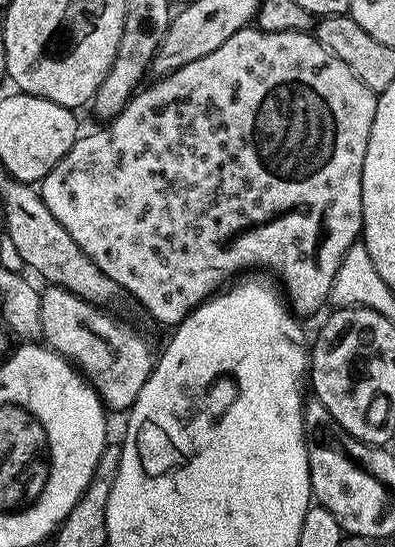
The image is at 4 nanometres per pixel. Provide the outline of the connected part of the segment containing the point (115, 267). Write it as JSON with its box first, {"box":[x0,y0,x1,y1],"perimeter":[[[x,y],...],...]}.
{"box":[39,26,378,326],"perimeter":[[[250,26],[239,30],[235,34],[231,34],[231,38],[227,38],[227,42],[223,42],[223,46],[218,46],[217,49],[211,50],[211,54],[205,55],[204,58],[195,58],[195,62],[187,62],[187,66],[179,66],[179,70],[169,72],[166,76],[154,79],[152,82],[154,84],[150,88],[148,86],[142,87],[140,91],[134,94],[125,103],[123,110],[118,116],[113,117],[112,120],[101,126],[98,132],[89,132],[86,136],[85,133],[78,135],[77,140],[67,150],[67,154],[63,158],[60,158],[58,164],[40,180],[39,191],[41,198],[47,208],[51,210],[51,214],[55,216],[59,225],[67,230],[71,238],[75,240],[76,245],[79,246],[79,249],[83,250],[87,258],[103,274],[111,278],[112,281],[117,282],[125,294],[128,294],[130,297],[133,295],[161,324],[169,324],[168,326],[180,324],[204,300],[209,299],[218,290],[224,289],[234,277],[244,273],[246,270],[268,270],[272,273],[279,281],[280,287],[285,287],[286,293],[284,292],[284,295],[287,297],[287,303],[294,313],[317,312],[321,307],[326,307],[329,299],[329,291],[331,290],[331,282],[335,282],[335,270],[339,270],[339,262],[343,262],[343,254],[347,254],[347,250],[351,245],[358,243],[359,237],[361,236],[361,223],[363,222],[363,202],[361,201],[363,158],[367,154],[367,138],[371,138],[371,122],[375,122],[378,93],[371,91],[363,82],[359,82],[359,78],[351,70],[351,66],[347,66],[347,62],[339,62],[339,58],[335,58],[335,54],[331,54],[331,50],[327,50],[327,46],[323,46],[317,41],[316,35],[310,34],[309,32],[264,32],[263,29],[256,26]]]}

